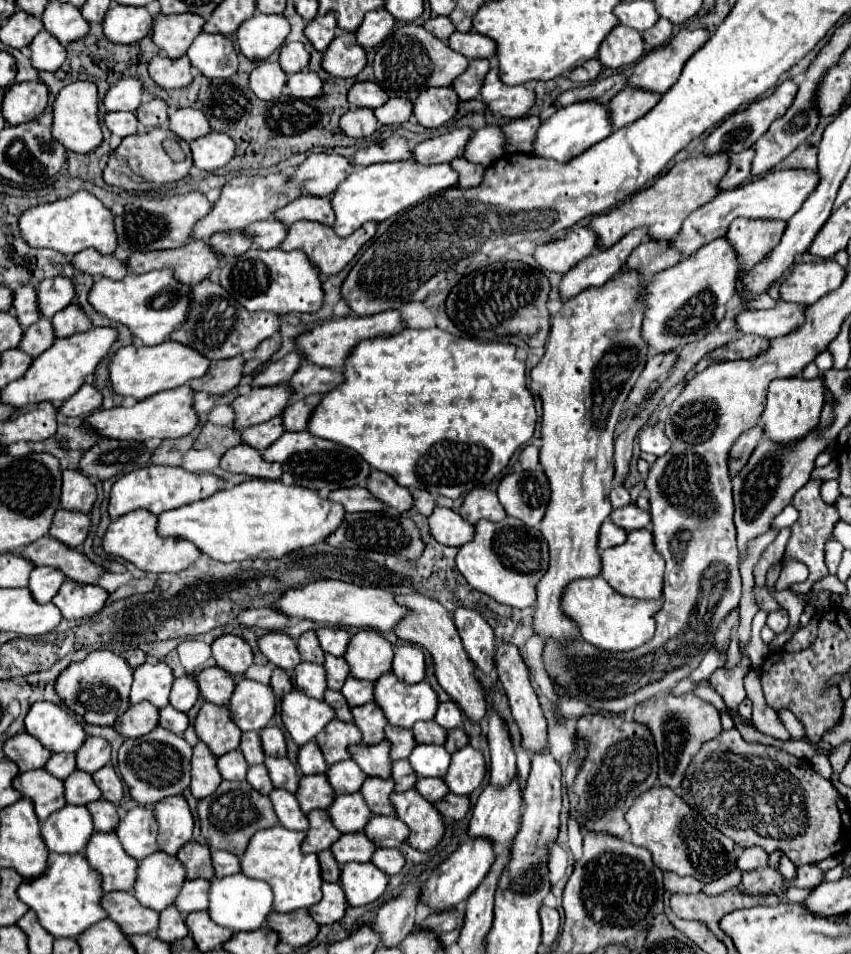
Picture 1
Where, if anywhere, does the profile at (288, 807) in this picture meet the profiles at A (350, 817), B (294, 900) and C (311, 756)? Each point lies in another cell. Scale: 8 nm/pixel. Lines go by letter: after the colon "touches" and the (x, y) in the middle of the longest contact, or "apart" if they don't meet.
A: apart
B: touches (289, 828)
C: apart

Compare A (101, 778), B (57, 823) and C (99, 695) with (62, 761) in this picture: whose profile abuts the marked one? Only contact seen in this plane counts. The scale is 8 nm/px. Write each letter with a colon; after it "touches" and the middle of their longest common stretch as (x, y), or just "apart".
A: apart
B: apart
C: apart

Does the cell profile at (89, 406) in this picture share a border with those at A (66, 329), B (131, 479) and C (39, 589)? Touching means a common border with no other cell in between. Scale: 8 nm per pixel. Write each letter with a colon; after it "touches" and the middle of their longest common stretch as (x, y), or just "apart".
A: apart
B: apart
C: apart

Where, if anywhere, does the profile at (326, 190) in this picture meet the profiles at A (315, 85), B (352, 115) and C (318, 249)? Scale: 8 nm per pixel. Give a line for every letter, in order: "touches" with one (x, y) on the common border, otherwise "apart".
A: apart
B: apart
C: apart

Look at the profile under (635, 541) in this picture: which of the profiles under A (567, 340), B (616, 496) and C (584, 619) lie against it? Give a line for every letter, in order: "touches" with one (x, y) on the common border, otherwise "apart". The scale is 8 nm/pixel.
A: touches (601, 562)
B: apart
C: touches (626, 595)

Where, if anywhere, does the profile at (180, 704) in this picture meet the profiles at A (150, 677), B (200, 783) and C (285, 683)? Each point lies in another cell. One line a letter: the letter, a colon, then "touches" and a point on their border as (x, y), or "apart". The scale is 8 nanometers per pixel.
A: touches (170, 691)
B: apart
C: apart

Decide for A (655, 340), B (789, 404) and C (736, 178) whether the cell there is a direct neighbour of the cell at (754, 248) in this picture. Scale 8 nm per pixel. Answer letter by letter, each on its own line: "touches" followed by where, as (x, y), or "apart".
A: touches (735, 253)
B: apart
C: apart

